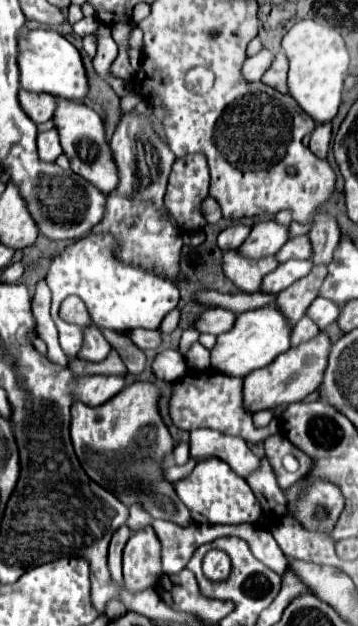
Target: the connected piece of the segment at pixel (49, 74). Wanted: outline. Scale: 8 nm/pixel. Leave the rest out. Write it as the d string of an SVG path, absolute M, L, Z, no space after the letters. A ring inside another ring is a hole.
M29 30L19 38L19 72L21 88L29 92L47 92L69 100L81 100L89 92L79 50L55 30Z

